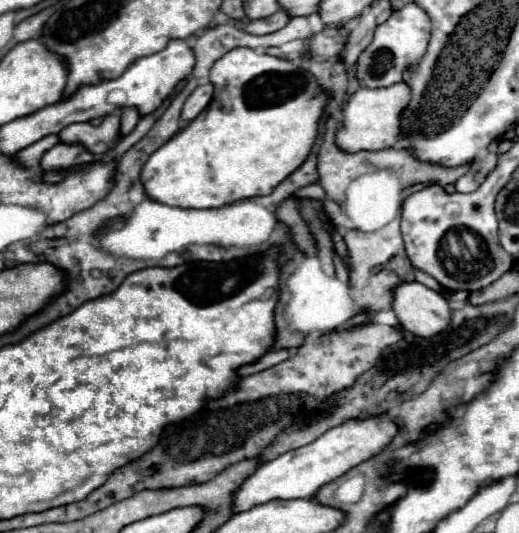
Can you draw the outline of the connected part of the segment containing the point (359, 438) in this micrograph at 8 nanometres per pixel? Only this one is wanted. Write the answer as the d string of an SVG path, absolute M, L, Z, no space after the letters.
M381 413L379 417L367 417L367 421L347 421L347 425L339 425L339 429L329 429L319 441L311 445L293 449L291 453L283 453L273 461L263 463L255 475L245 479L245 483L235 493L235 513L247 511L255 505L263 505L273 499L299 499L299 497L313 497L323 485L335 481L337 477L345 475L349 469L357 467L359 463L373 459L379 455L393 437L399 433L399 425L387 415Z

